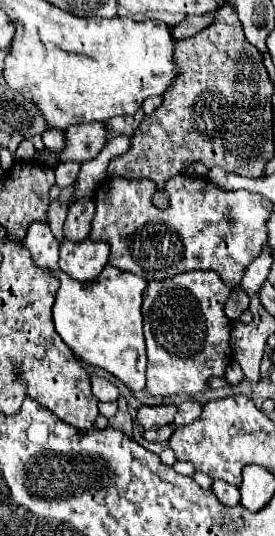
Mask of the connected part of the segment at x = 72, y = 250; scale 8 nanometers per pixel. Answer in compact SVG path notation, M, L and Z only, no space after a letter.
M84 239L82 243L64 241L60 245L60 267L76 281L94 281L108 263L110 247L102 241L94 243Z

